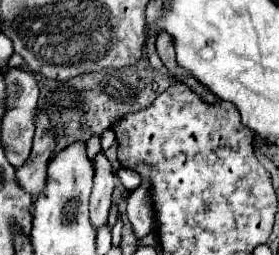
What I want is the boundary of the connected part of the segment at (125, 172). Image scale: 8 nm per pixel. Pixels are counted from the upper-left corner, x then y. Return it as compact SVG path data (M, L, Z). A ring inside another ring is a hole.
M120 168L120 170L118 170L118 176L120 176L122 184L124 184L128 190L136 190L136 188L140 186L140 182L142 182L142 176L140 176L138 172L134 172L134 170L128 170L128 168Z

